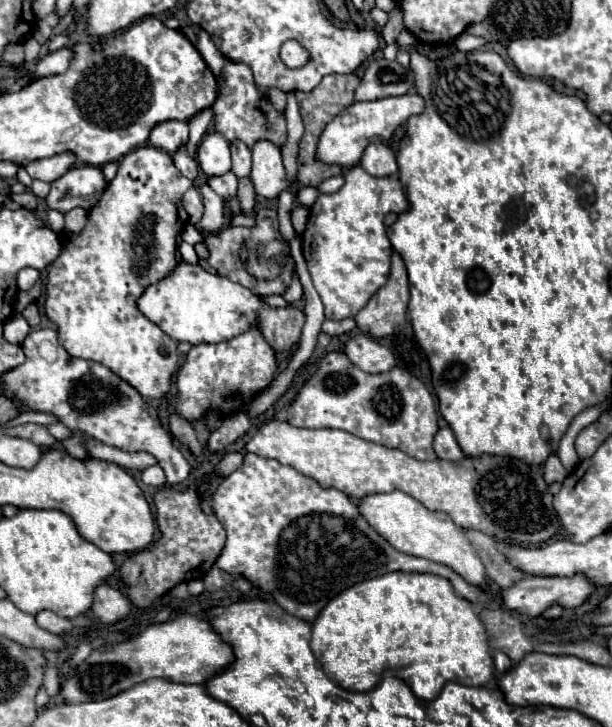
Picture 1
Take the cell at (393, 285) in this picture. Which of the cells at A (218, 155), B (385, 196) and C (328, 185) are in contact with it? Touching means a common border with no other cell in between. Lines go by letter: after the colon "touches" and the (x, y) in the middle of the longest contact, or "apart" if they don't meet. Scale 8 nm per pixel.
A: apart
B: touches (380, 286)
C: apart

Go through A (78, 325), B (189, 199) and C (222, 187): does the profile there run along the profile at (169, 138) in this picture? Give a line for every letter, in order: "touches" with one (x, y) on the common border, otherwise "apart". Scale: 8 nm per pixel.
A: touches (160, 147)
B: apart
C: apart

